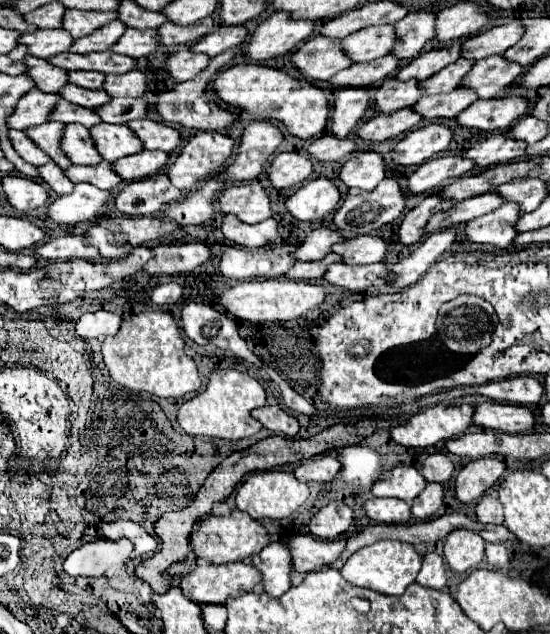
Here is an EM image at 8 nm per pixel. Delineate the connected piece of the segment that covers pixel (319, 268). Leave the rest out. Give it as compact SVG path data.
M330 253L320 261L298 261L290 271L288 271L288 279L292 281L320 281L328 269L328 265L340 261L340 255Z

